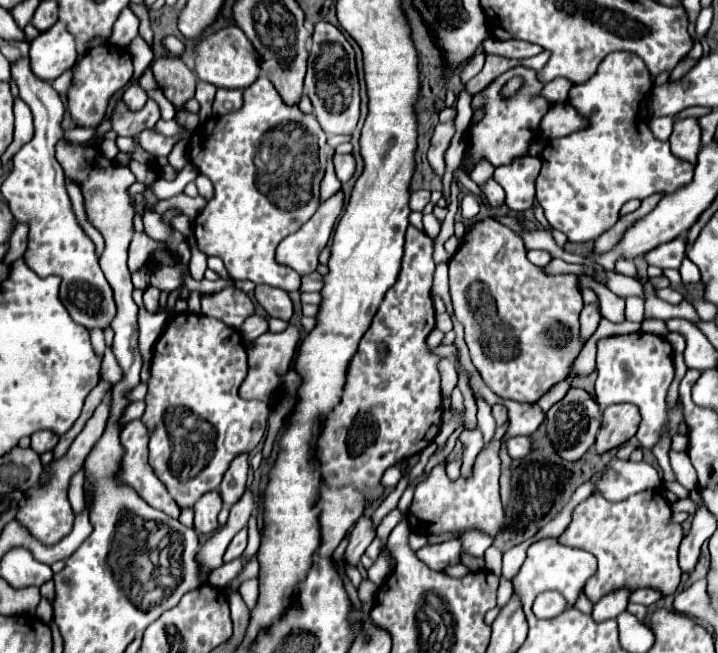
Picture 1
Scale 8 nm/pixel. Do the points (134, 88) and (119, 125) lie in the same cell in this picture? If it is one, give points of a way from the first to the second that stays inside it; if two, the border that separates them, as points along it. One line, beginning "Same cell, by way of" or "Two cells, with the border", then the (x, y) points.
Two cells, with the border (122, 97), (126, 108), (133, 111), (141, 110), (141, 107), (144, 107), (145, 103), (150, 100)

